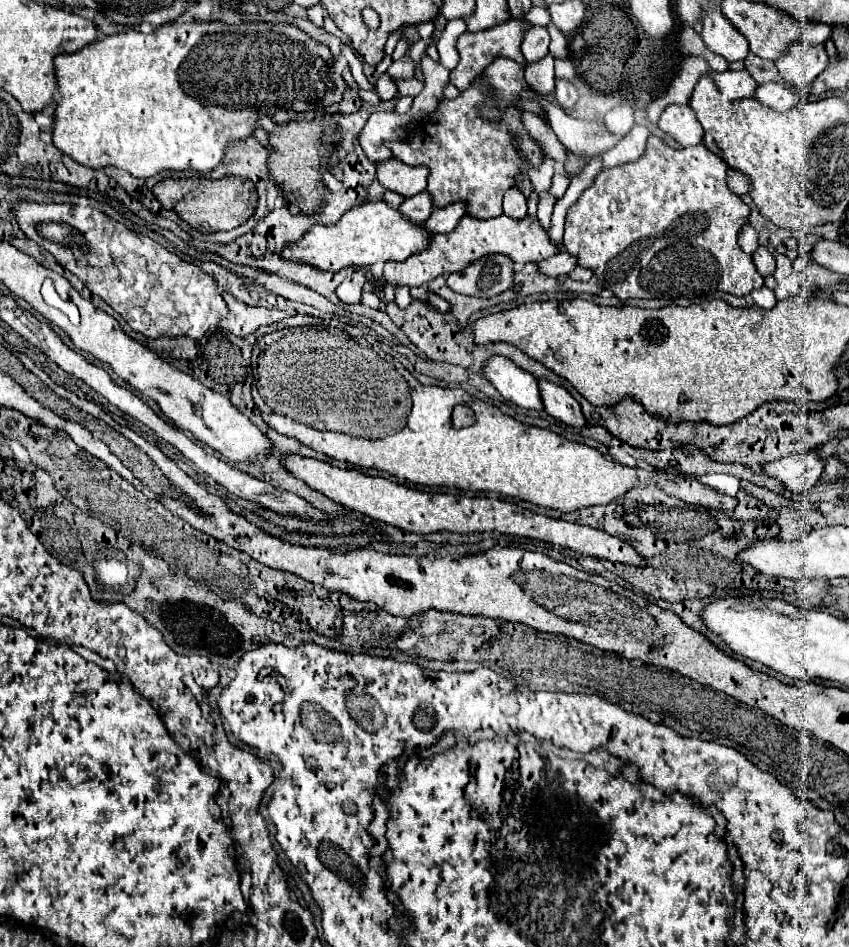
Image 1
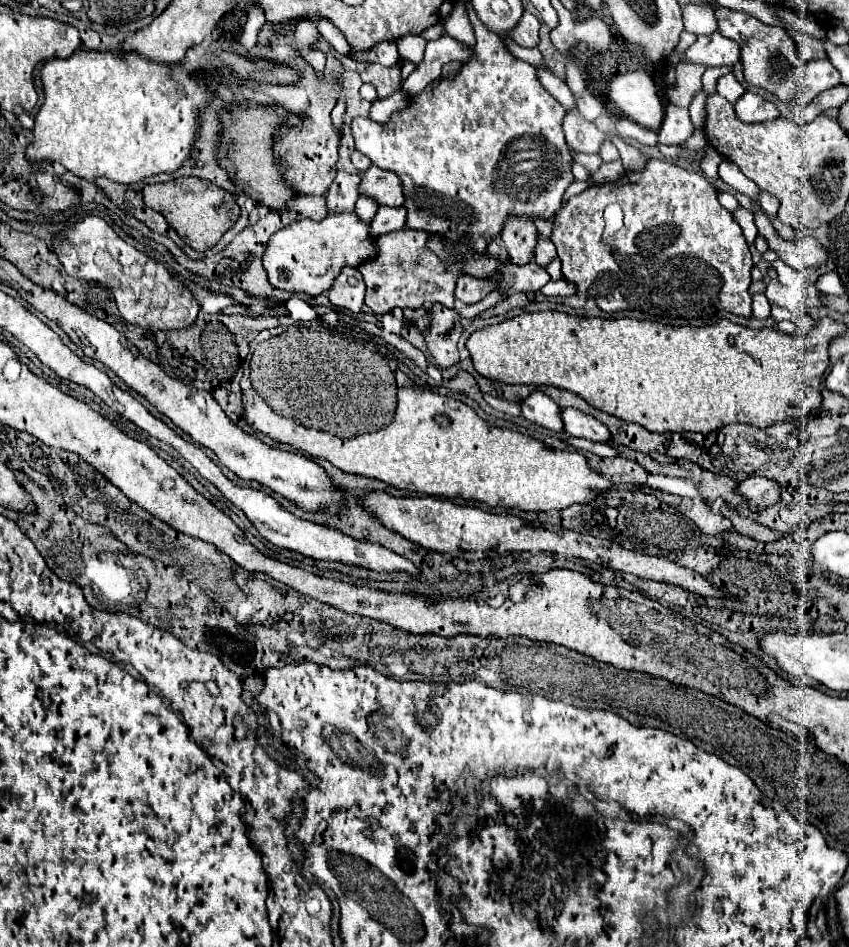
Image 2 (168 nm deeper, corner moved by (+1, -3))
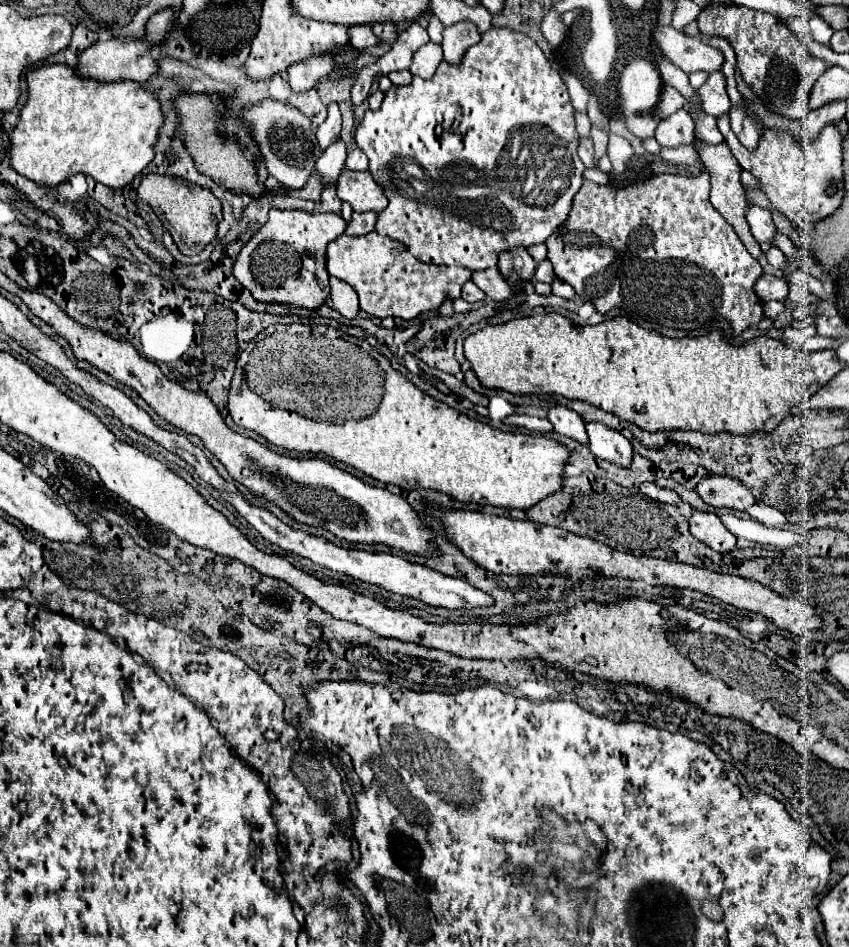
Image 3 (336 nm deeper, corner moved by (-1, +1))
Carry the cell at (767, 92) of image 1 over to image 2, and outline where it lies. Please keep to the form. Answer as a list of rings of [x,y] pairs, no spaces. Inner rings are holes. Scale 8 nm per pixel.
[[[750,91],[744,93],[742,99],[738,99],[738,103],[734,107],[736,107],[738,117],[746,123],[760,123],[760,121],[780,117],[780,111],[776,109],[774,103],[766,101],[762,95],[750,93]]]

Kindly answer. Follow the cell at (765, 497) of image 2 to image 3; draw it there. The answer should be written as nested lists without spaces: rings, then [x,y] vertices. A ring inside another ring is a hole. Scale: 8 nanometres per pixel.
[[[710,475],[702,479],[696,491],[710,507],[728,507],[734,511],[744,511],[756,503],[756,497],[740,481],[728,479],[726,475]]]

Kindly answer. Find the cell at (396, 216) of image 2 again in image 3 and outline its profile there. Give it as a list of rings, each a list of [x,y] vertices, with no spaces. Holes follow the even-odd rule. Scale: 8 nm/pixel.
[[[354,213],[344,233],[350,237],[360,237],[360,235],[370,233],[374,225],[376,225],[376,213]]]

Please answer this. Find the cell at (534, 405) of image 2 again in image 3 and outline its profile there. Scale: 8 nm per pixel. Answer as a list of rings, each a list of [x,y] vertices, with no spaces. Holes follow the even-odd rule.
[[[556,405],[548,409],[548,421],[554,425],[554,431],[558,435],[566,435],[582,445],[588,445],[588,435],[586,435],[586,427],[582,425],[582,417],[576,415],[576,411]]]

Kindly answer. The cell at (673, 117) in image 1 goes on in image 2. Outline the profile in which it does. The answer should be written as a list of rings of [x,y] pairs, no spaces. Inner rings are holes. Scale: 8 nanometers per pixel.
[[[674,103],[666,105],[662,125],[658,129],[660,145],[680,145],[686,143],[696,131],[696,125],[690,121],[690,113],[686,107],[678,107]]]

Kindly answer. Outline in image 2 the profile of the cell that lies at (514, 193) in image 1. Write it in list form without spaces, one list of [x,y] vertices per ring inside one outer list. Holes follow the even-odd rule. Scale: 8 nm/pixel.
[[[508,215],[504,219],[504,227],[500,233],[504,247],[510,253],[510,261],[530,263],[534,257],[534,243],[536,243],[536,225],[526,215]]]

